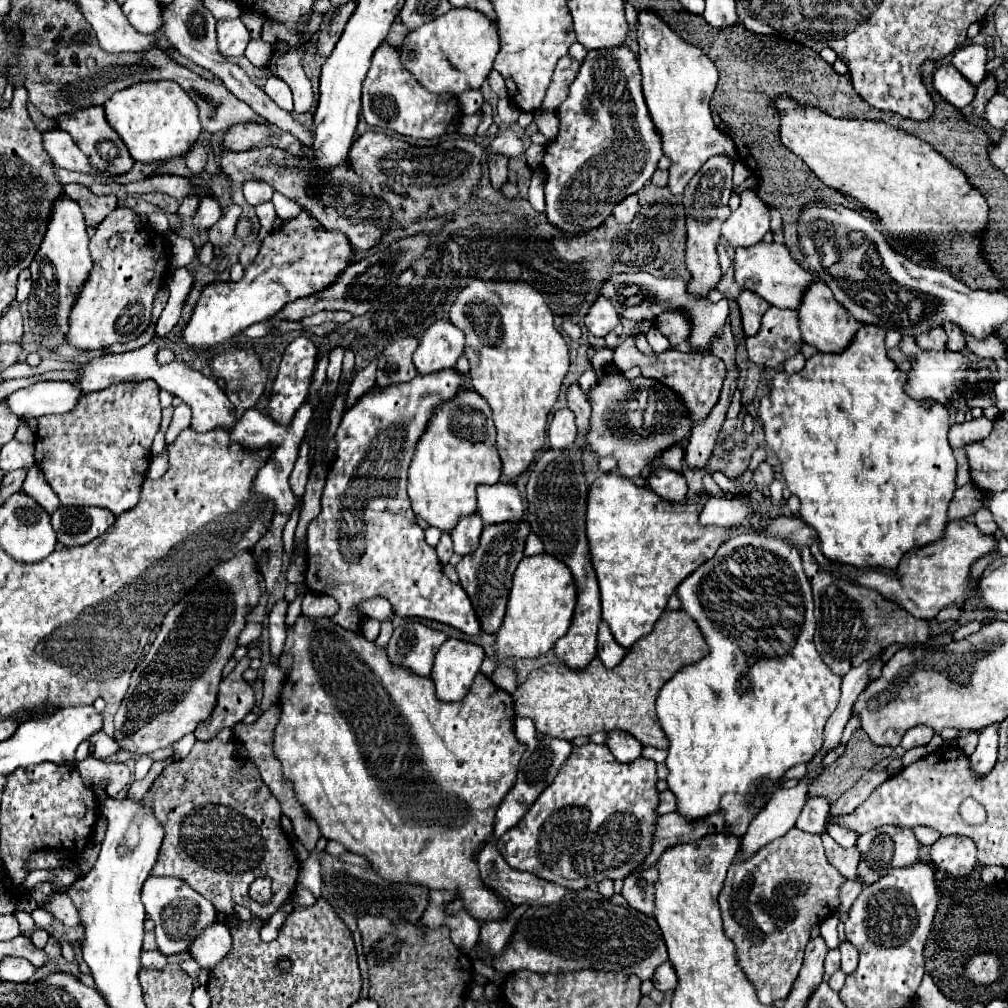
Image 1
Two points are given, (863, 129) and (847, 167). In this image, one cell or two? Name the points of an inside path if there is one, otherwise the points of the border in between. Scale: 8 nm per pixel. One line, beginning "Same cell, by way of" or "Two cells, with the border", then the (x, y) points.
Same cell, by way of (851, 145)

